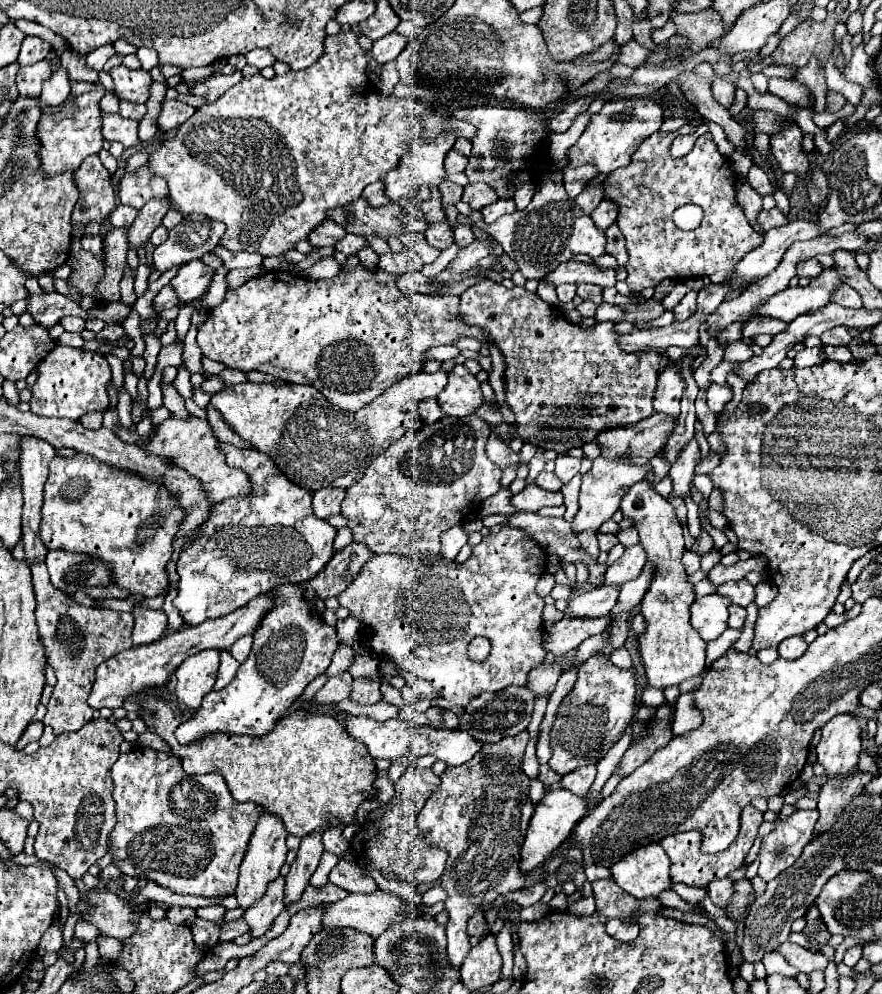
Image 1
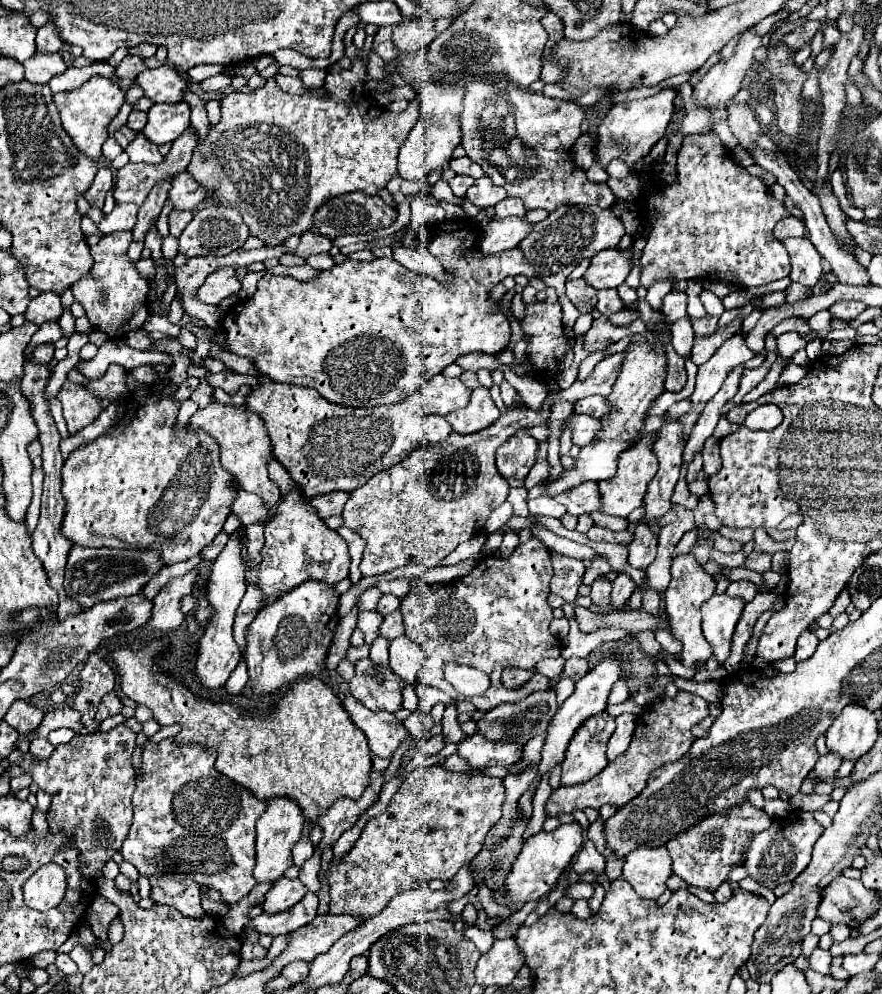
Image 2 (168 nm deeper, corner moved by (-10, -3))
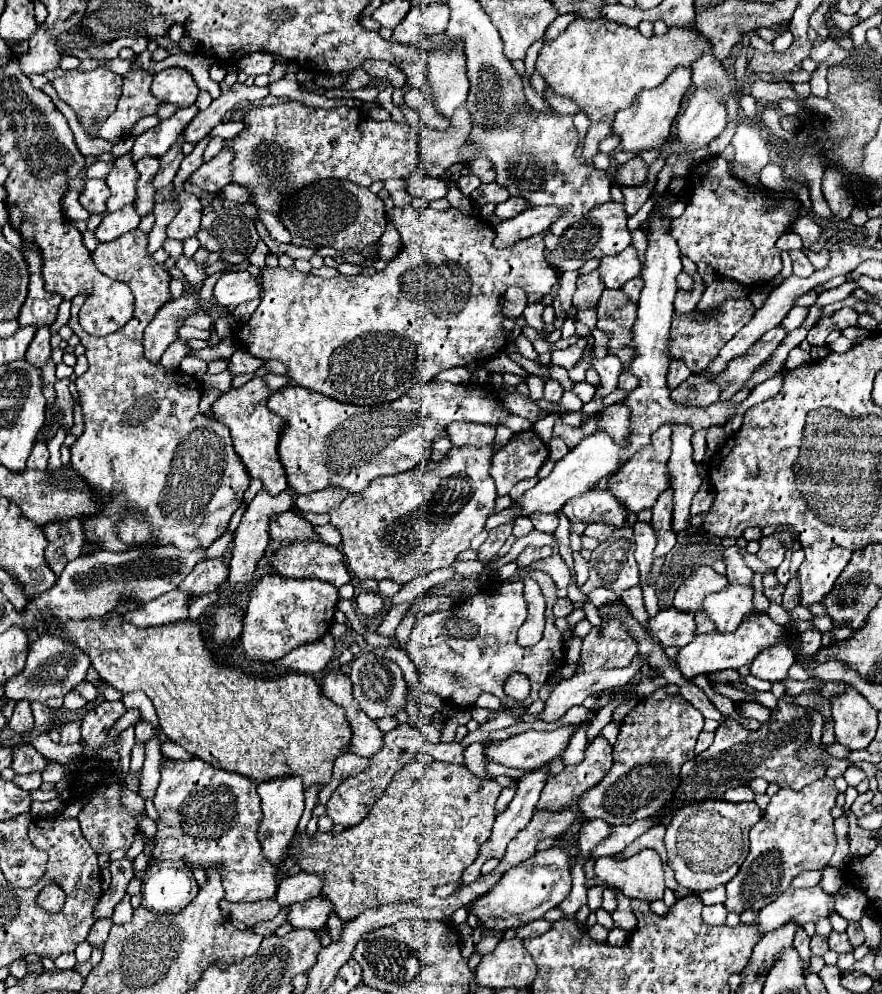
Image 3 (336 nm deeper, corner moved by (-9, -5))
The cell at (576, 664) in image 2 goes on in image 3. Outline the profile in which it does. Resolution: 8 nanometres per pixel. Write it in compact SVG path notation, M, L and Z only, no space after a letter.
M616 619L602 621L600 627L592 627L584 637L580 658L582 671L622 669L628 667L638 653L636 641L628 635L622 623L616 623Z

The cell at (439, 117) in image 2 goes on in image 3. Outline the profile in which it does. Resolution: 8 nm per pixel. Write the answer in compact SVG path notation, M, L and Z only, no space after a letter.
M462 49L452 51L432 51L428 59L430 87L434 95L434 107L444 117L466 105L468 95L468 77Z

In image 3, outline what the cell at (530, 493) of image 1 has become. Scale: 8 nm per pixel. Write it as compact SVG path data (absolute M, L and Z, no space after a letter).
M532 513L530 515L534 529L544 533L554 533L558 527L558 515L556 513Z

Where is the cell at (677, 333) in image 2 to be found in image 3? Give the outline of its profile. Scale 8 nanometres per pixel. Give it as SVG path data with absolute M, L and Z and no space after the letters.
M672 359L670 369L668 369L668 387L674 389L678 387L682 381L686 381L692 375L692 371L688 371L686 363L682 359Z

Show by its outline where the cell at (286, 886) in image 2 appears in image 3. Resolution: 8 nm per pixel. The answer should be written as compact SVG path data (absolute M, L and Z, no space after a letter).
M300 871L298 875L280 881L276 891L276 901L280 903L280 907L290 907L292 903L318 897L320 891L322 891L322 879Z

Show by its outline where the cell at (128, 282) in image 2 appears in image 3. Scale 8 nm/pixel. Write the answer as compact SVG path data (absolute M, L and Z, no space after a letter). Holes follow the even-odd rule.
M140 229L128 231L114 241L100 243L92 253L94 265L104 275L124 281L136 299L132 319L118 331L96 337L88 335L78 323L78 311L84 303L84 295L72 299L72 317L68 325L80 337L80 343L86 347L88 371L76 379L76 389L80 393L82 411L84 411L84 433L70 447L70 463L74 471L84 479L84 483L96 491L100 503L120 503L104 507L98 515L86 515L82 519L86 541L98 543L98 549L126 551L140 545L174 545L182 551L208 549L228 527L232 513L240 507L242 495L250 485L248 473L240 467L240 459L232 447L228 427L216 419L198 413L200 387L198 381L190 375L184 375L180 369L166 371L160 363L152 365L144 359L142 353L142 335L144 327L152 321L156 311L170 299L168 283L170 275L146 255L144 247L148 245L148 235ZM112 511L118 513L118 521L112 529Z

